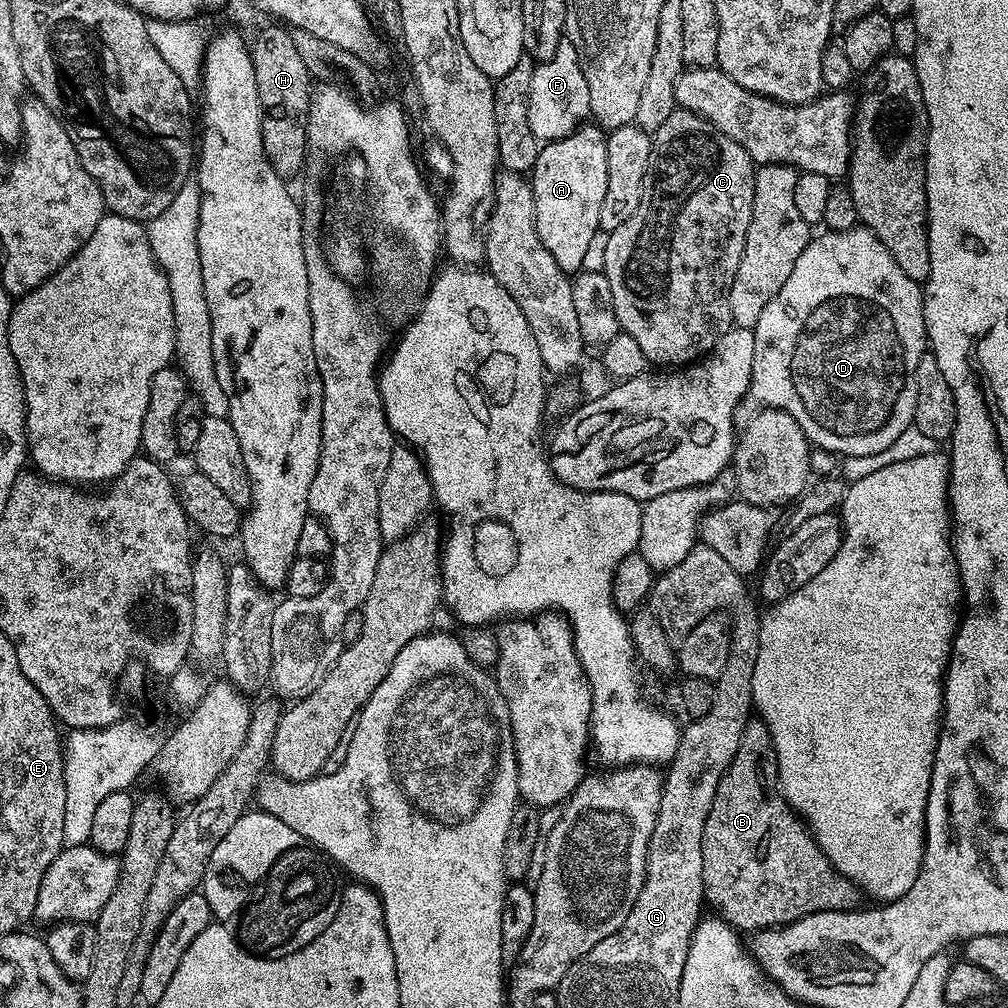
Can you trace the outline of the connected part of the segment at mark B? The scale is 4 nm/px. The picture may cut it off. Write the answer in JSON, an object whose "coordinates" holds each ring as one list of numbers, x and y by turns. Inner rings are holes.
{"coordinates":[[749,722,744,728,742,742,738,746,738,752,730,762,727,770,722,774,722,780,718,782,718,790,714,794,714,806,710,806,710,814,704,823,702,830,702,882,704,883,704,899,707,907,712,907,719,919,725,920,733,928,744,934,755,934,764,928,781,928,783,924,792,924,798,918,818,914,819,912,846,912,857,907,862,899,862,893,856,885,851,884,845,876,836,869,826,858,826,854,818,846,818,842,812,837,807,824,800,819,800,815,784,801,784,795,780,793,780,777,776,765,776,747,772,745,772,739,768,733,768,727,762,722]]}

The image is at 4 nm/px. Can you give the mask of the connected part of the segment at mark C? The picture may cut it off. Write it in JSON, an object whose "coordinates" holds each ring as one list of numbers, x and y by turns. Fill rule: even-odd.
{"coordinates":[[677,107,675,112,658,126,652,136,652,153,646,170,646,178,642,186,642,202,638,202,638,210,618,226,618,230,608,233,606,242,606,262,604,273,610,282,610,294,614,298,614,314,620,323,620,330,630,334,638,346,642,346,642,354,656,366,687,366,703,357,715,348,718,338,734,327,728,301,728,287,732,285,734,274,738,270,738,262,742,258,742,250,746,246,746,230,750,226,750,214,754,206,754,178,757,165,752,163,750,154,738,142,726,138,708,120,698,114,687,112]]}

